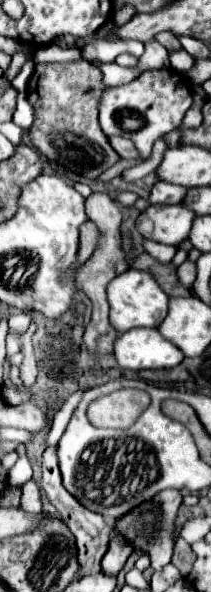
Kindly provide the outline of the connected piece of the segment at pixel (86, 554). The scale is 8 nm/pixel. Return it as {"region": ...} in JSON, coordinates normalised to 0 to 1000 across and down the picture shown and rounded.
{"region":[[[227,753],[209,760],[209,767],[199,767],[199,814],[190,814],[190,821],[218,831],[227,845],[265,855],[294,882],[313,882],[313,889],[332,892],[332,899],[360,905],[370,949],[379,949],[370,973],[417,973],[417,970],[474,966],[474,946],[483,946],[483,939],[512,929],[531,889],[512,885],[502,875],[464,872],[455,865],[427,865],[389,851],[370,851],[370,845],[351,845],[351,838],[332,838],[332,831],[313,831],[313,824],[294,824],[294,804],[275,797],[275,770],[265,770],[265,760],[275,760],[275,753]]]}

